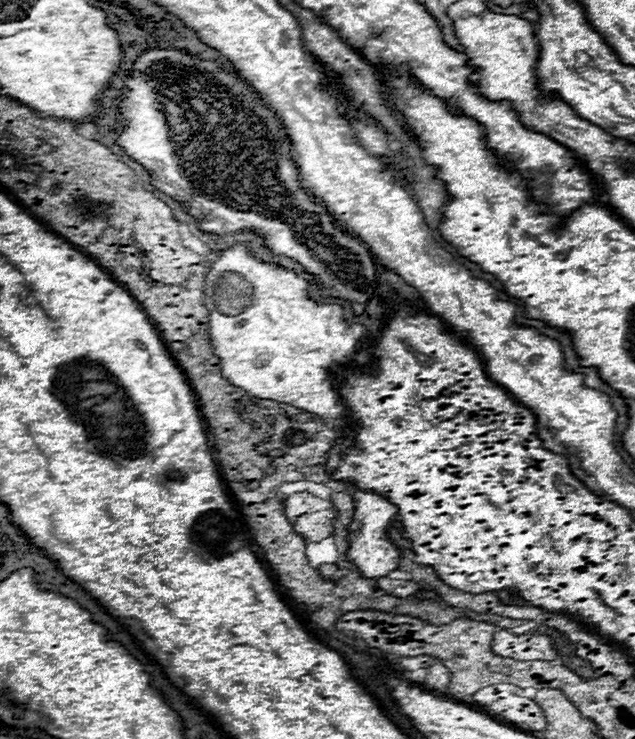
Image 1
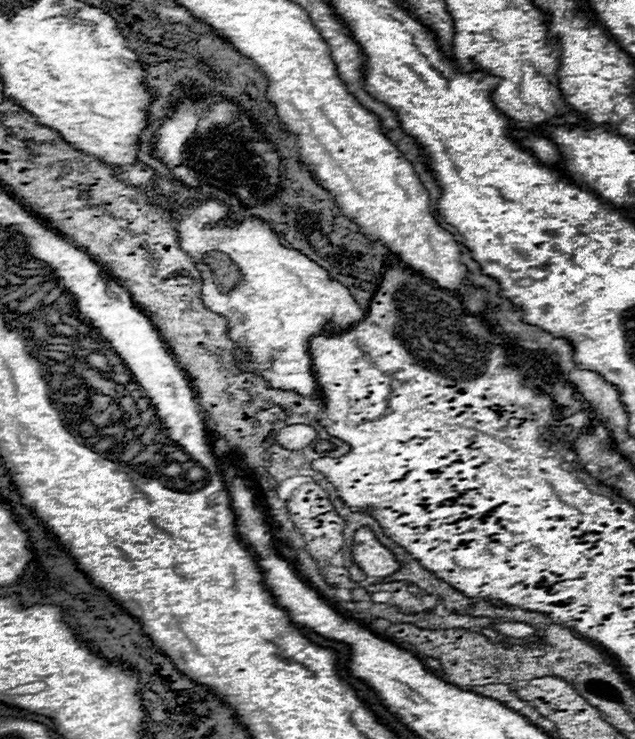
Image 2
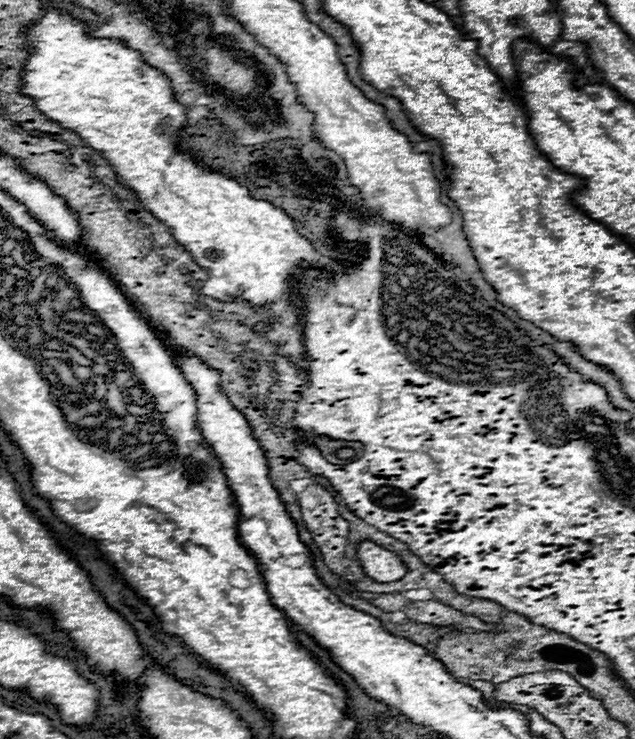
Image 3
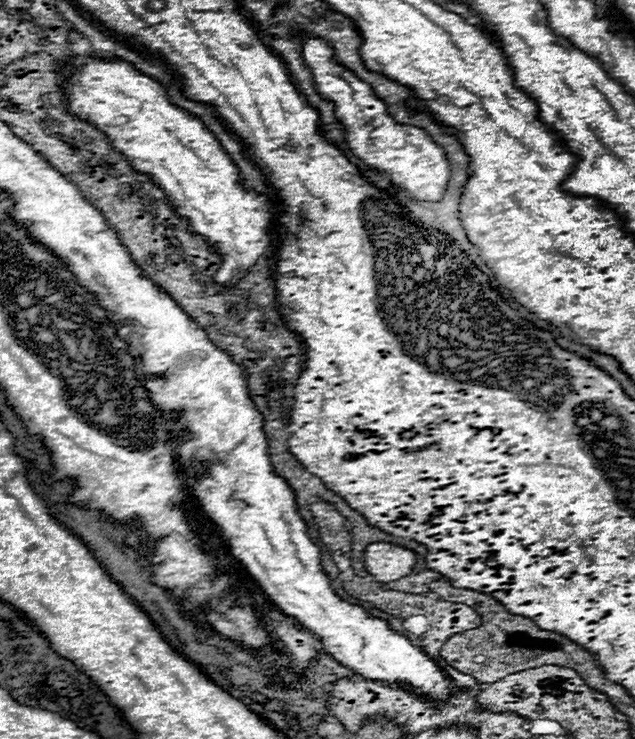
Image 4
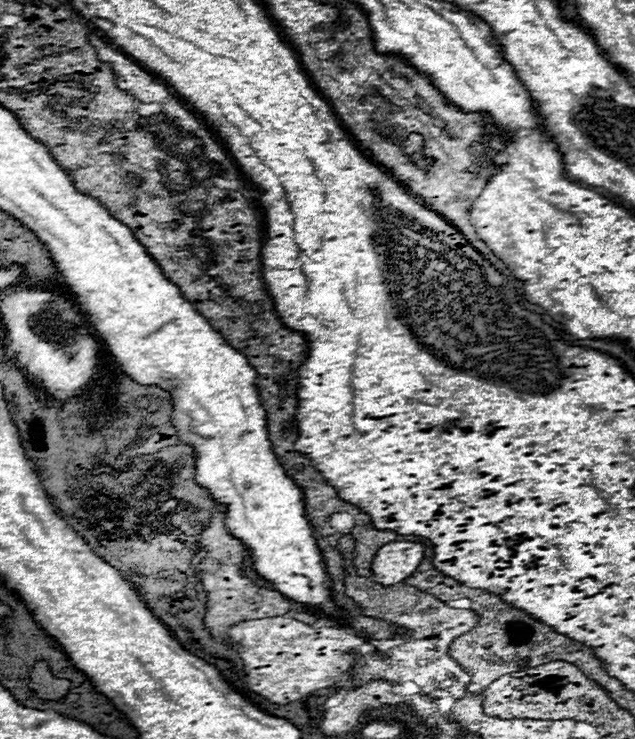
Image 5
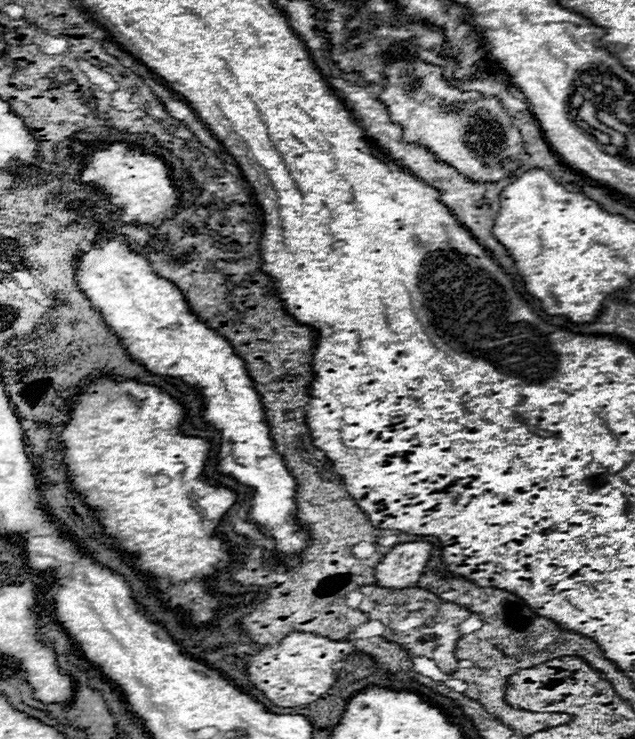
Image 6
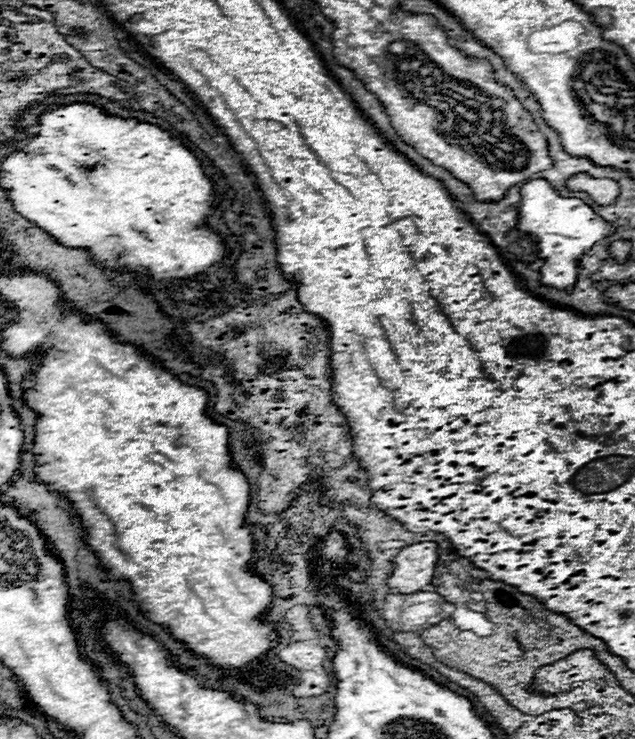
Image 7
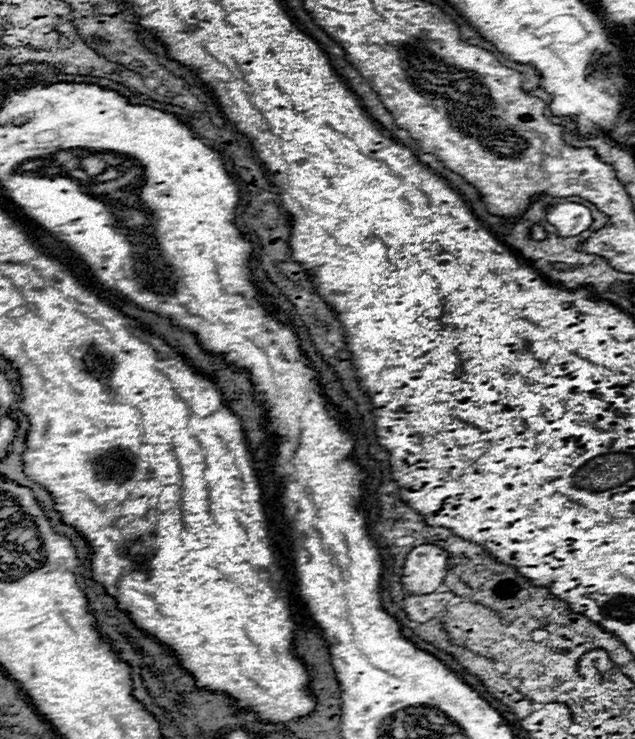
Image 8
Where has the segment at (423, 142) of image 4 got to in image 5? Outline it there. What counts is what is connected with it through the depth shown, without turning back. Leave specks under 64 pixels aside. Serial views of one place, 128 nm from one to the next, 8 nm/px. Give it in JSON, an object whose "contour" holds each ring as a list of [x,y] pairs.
{"contour":[[[410,134],[410,138],[406,140],[406,152],[412,154],[414,158],[420,158],[418,150],[422,148],[422,136],[420,134]]]}

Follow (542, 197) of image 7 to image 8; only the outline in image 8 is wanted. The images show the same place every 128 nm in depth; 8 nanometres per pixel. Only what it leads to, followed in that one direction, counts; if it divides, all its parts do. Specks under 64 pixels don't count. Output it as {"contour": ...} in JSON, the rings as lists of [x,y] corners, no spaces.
{"contour":[[[562,202],[548,208],[546,220],[556,226],[560,236],[578,236],[592,224],[592,214],[582,204]]]}

